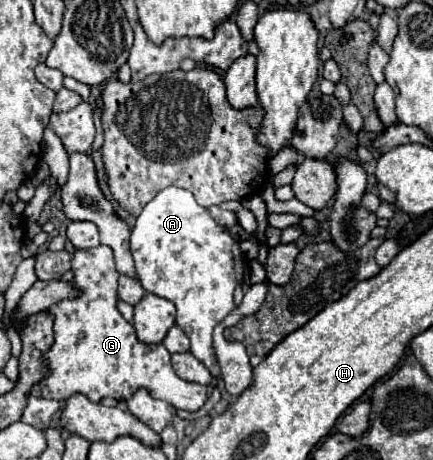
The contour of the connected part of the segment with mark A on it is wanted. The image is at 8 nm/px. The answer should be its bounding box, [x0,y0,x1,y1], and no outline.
[131,187,247,377]

